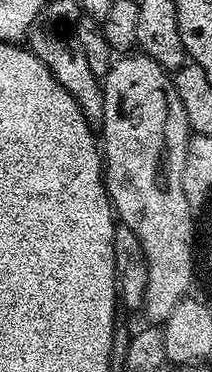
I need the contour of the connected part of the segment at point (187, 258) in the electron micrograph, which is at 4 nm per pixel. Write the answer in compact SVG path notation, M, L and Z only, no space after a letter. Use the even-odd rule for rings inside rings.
M132 51L126 55L120 56L118 59L112 60L111 69L105 76L101 78L103 86L103 119L101 122L101 152L103 154L103 180L107 186L107 193L111 196L111 204L115 210L116 218L125 227L129 227L133 231L133 235L137 235L137 239L141 239L141 247L145 251L145 263L149 265L149 283L145 283L145 299L141 310L142 316L148 317L150 324L155 327L162 326L163 322L169 319L169 315L173 315L173 307L177 307L177 303L181 303L184 297L192 292L191 276L196 276L195 263L195 242L196 242L196 218L191 218L193 206L189 203L189 199L185 199L185 187L183 186L183 169L187 165L187 139L192 136L190 127L187 126L185 119L185 107L181 107L181 99L177 99L177 91L175 90L175 82L172 74L157 64L152 57L146 57L141 51Z

